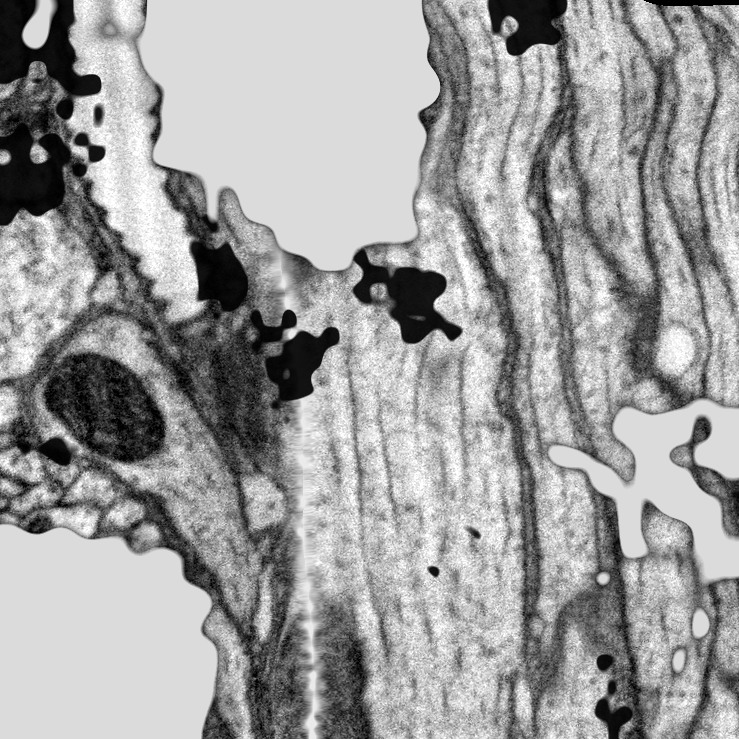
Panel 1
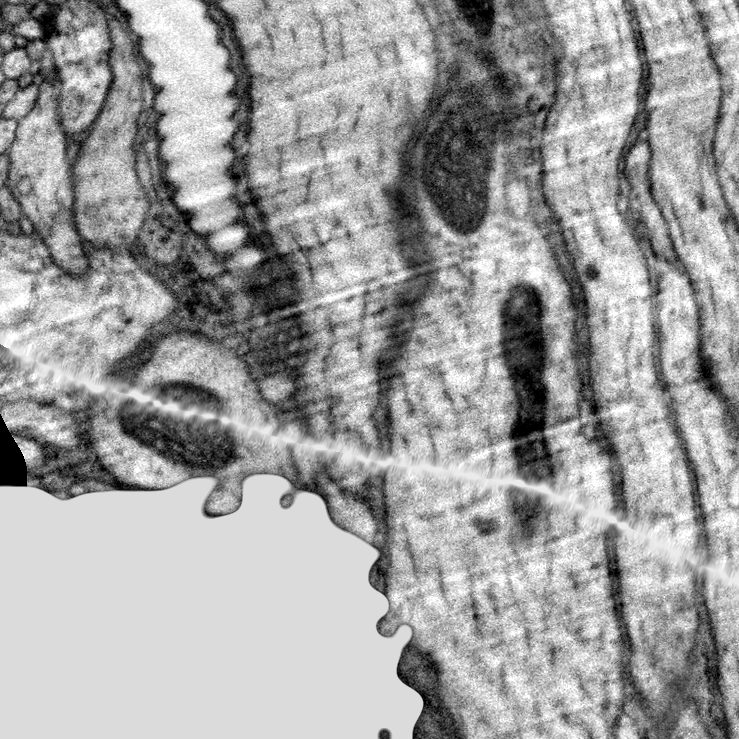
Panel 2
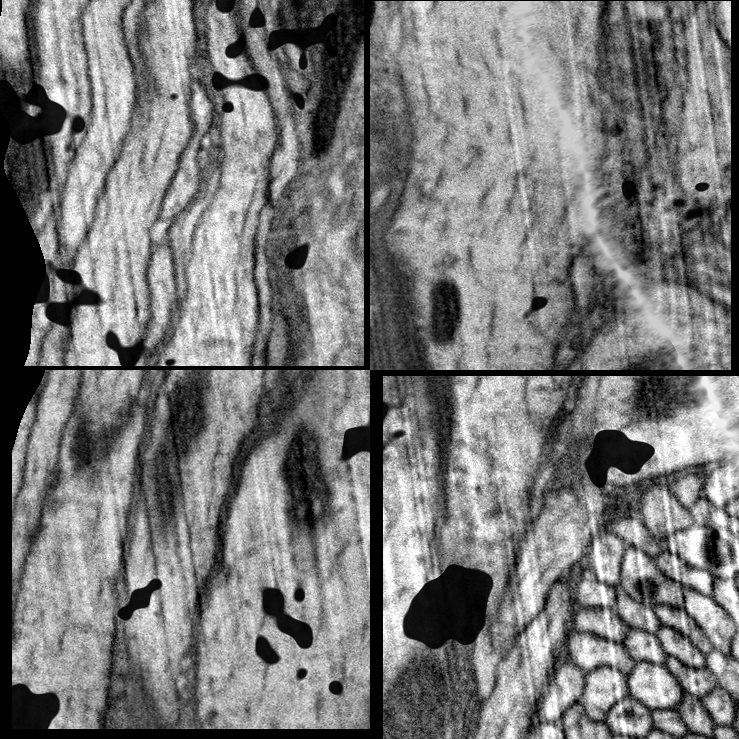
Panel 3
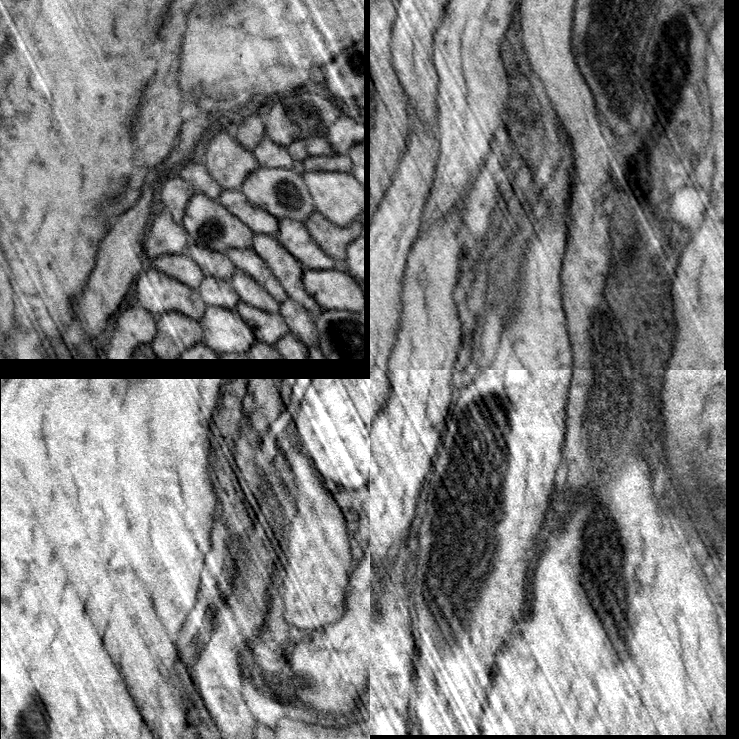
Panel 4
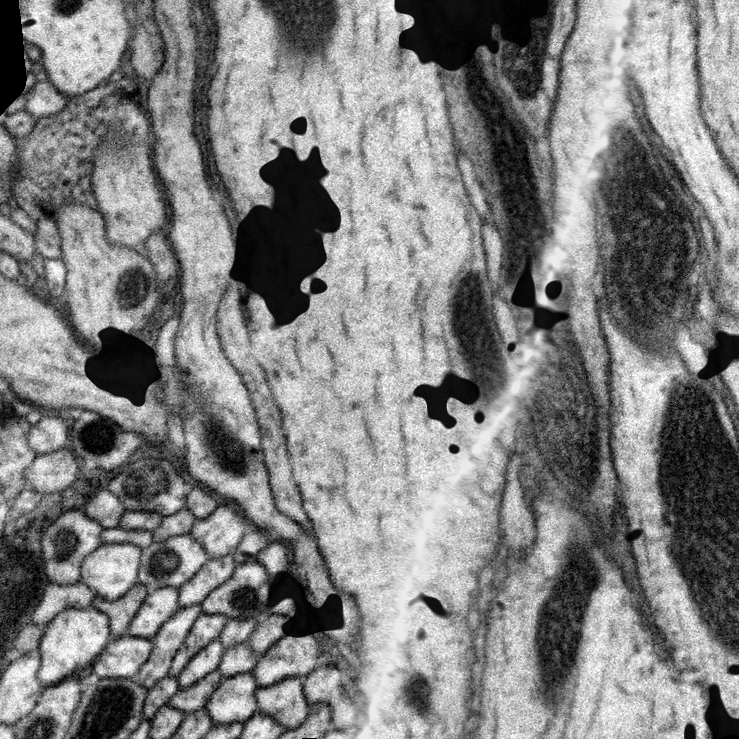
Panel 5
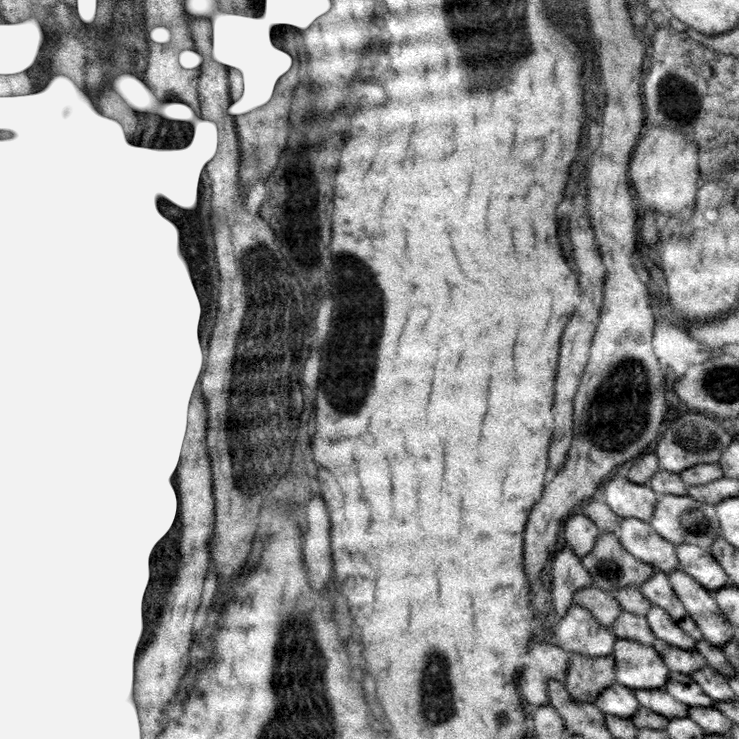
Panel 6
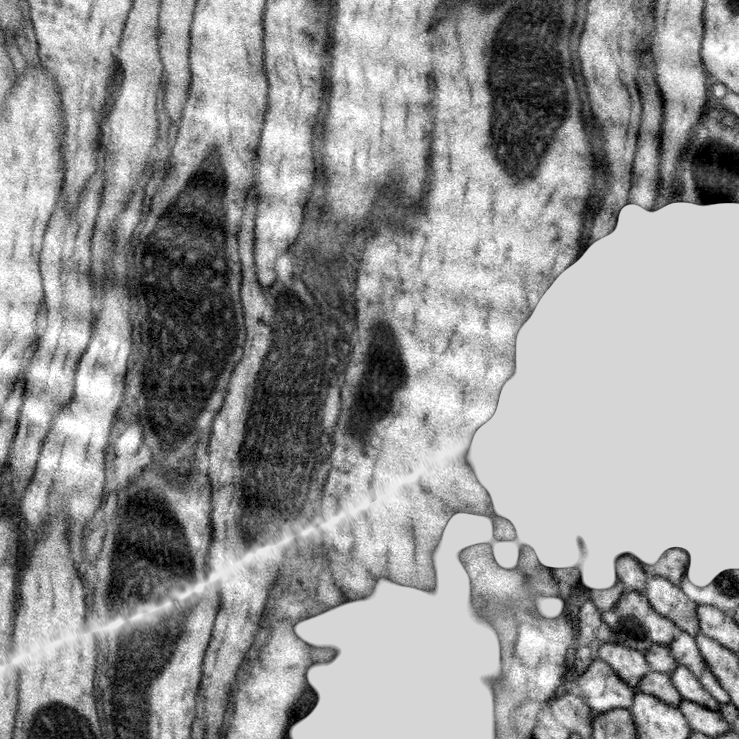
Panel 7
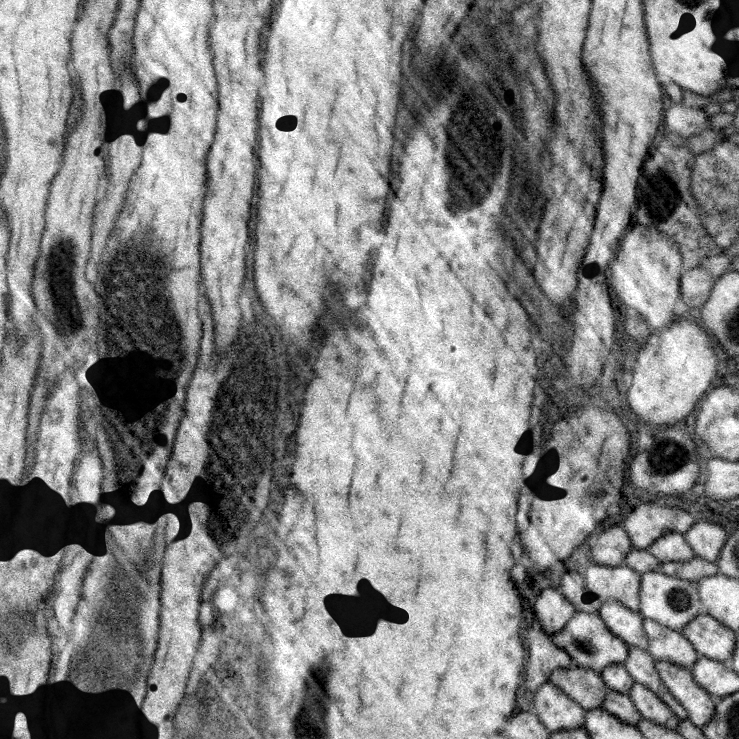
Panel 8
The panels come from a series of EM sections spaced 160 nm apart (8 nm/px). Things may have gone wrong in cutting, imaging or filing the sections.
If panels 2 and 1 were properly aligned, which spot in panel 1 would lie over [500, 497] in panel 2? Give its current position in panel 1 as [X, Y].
[417, 510]

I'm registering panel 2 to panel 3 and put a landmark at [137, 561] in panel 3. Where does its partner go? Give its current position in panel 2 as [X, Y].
[693, 619]

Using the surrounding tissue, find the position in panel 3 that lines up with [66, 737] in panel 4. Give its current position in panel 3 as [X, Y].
[474, 338]

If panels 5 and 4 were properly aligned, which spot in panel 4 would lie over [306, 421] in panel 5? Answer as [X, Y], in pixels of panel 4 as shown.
[137, 69]

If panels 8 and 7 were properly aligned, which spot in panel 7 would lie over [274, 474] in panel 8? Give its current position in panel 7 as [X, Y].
[311, 463]

